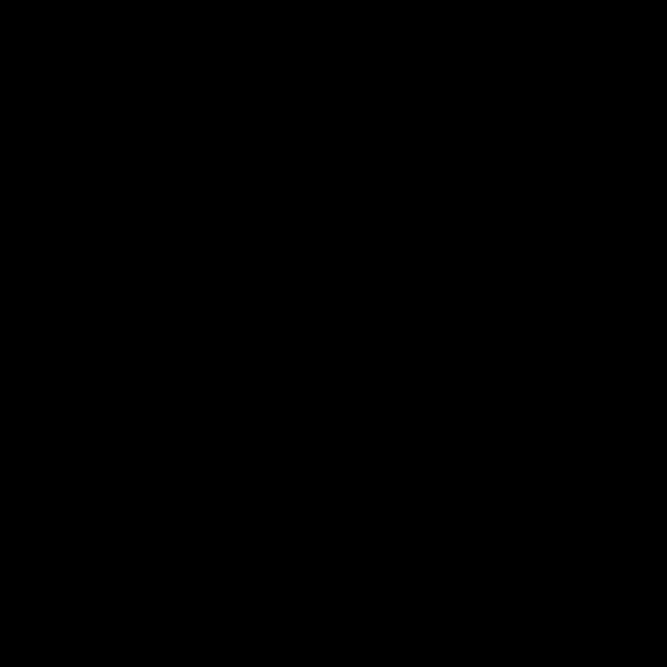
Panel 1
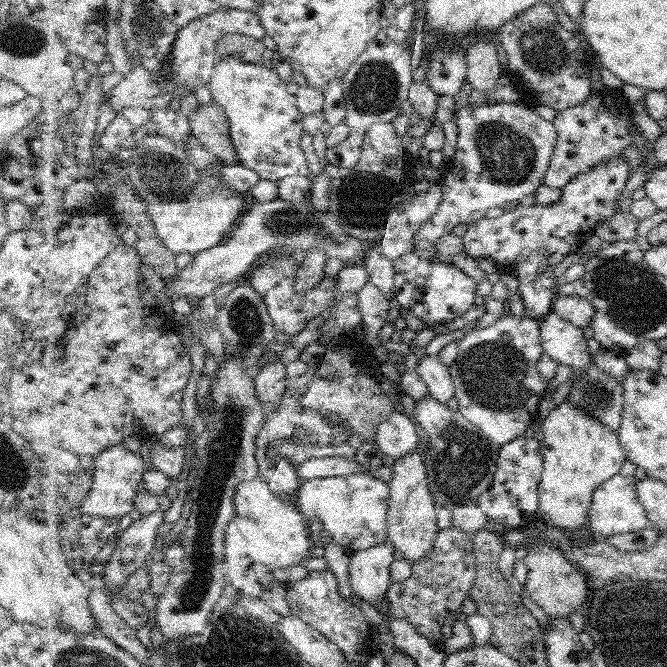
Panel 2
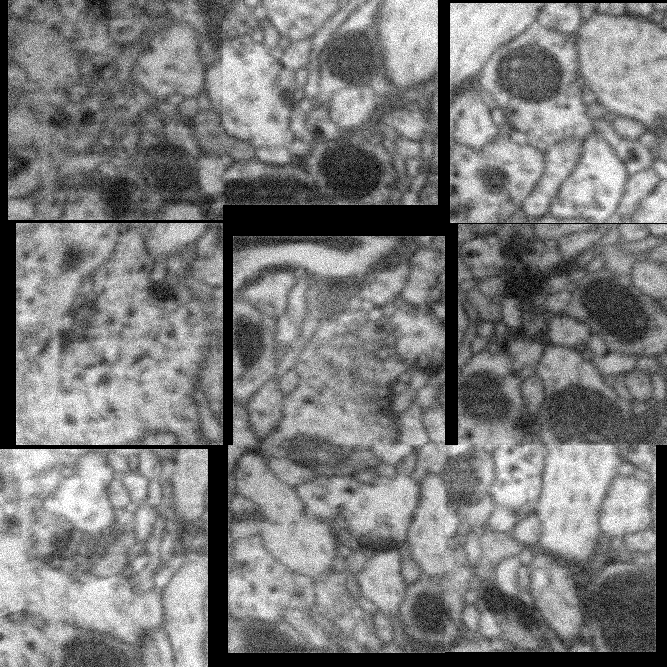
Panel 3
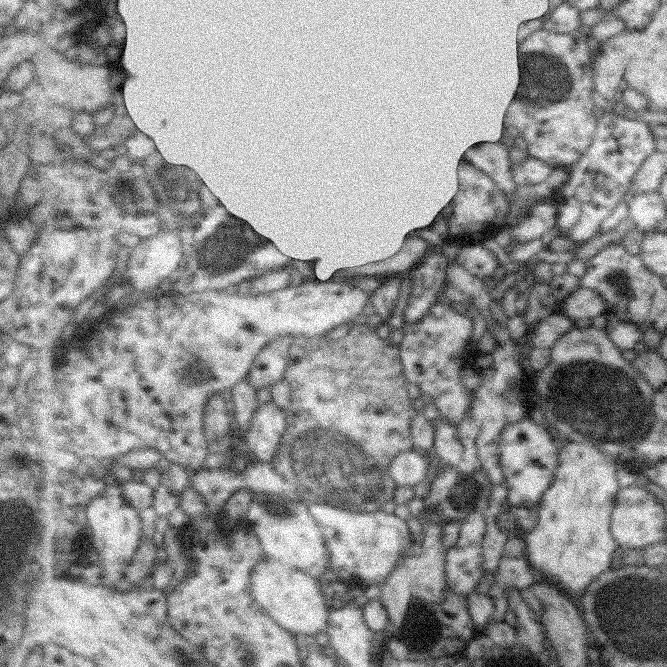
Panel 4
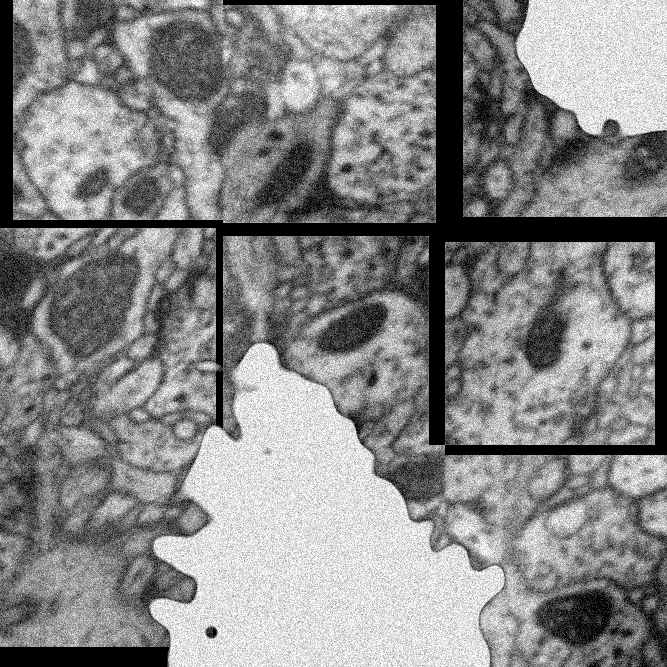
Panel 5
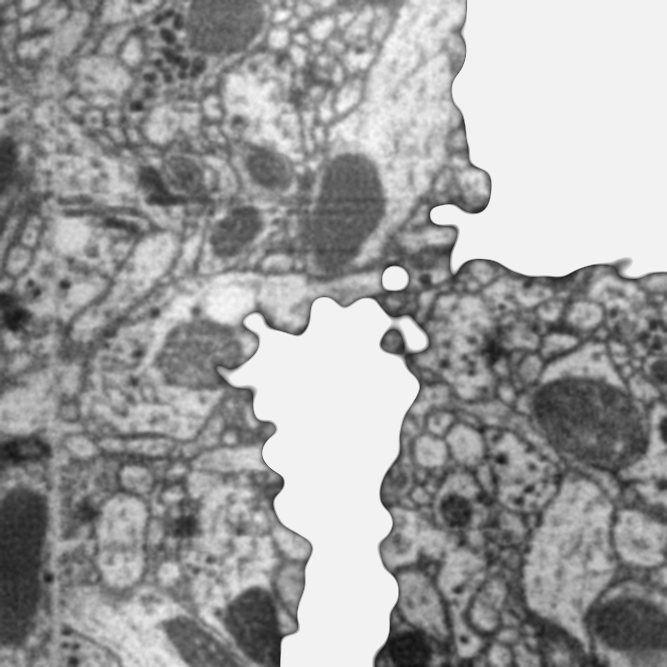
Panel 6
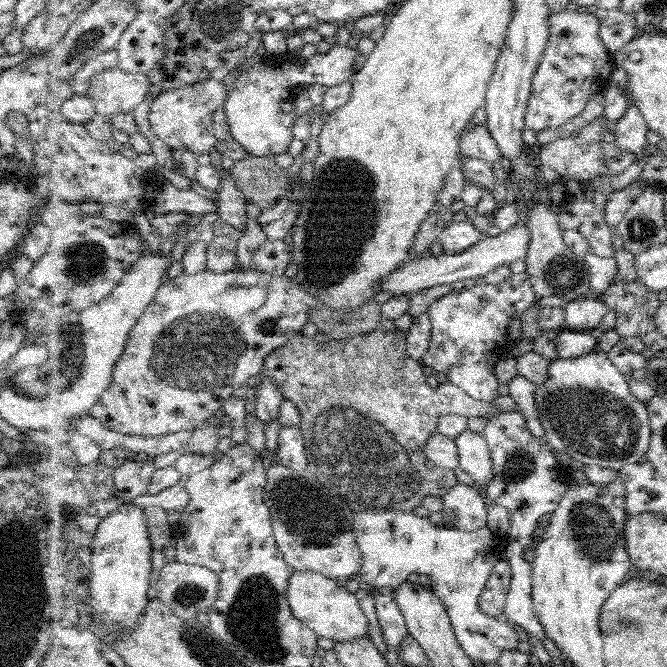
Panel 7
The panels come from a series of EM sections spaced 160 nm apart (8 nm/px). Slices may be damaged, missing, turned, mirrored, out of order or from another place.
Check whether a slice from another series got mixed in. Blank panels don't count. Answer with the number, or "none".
5

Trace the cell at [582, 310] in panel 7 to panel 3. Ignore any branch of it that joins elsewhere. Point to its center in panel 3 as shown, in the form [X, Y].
[571, 332]

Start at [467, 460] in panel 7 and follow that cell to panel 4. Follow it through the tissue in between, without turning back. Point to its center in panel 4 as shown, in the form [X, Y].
[451, 450]

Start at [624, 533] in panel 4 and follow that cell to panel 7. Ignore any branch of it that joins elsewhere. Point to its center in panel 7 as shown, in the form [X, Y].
[655, 544]

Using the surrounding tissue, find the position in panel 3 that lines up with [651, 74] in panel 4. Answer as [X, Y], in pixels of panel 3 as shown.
[632, 98]

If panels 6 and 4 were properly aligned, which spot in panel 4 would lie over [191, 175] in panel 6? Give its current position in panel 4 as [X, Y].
[184, 191]

